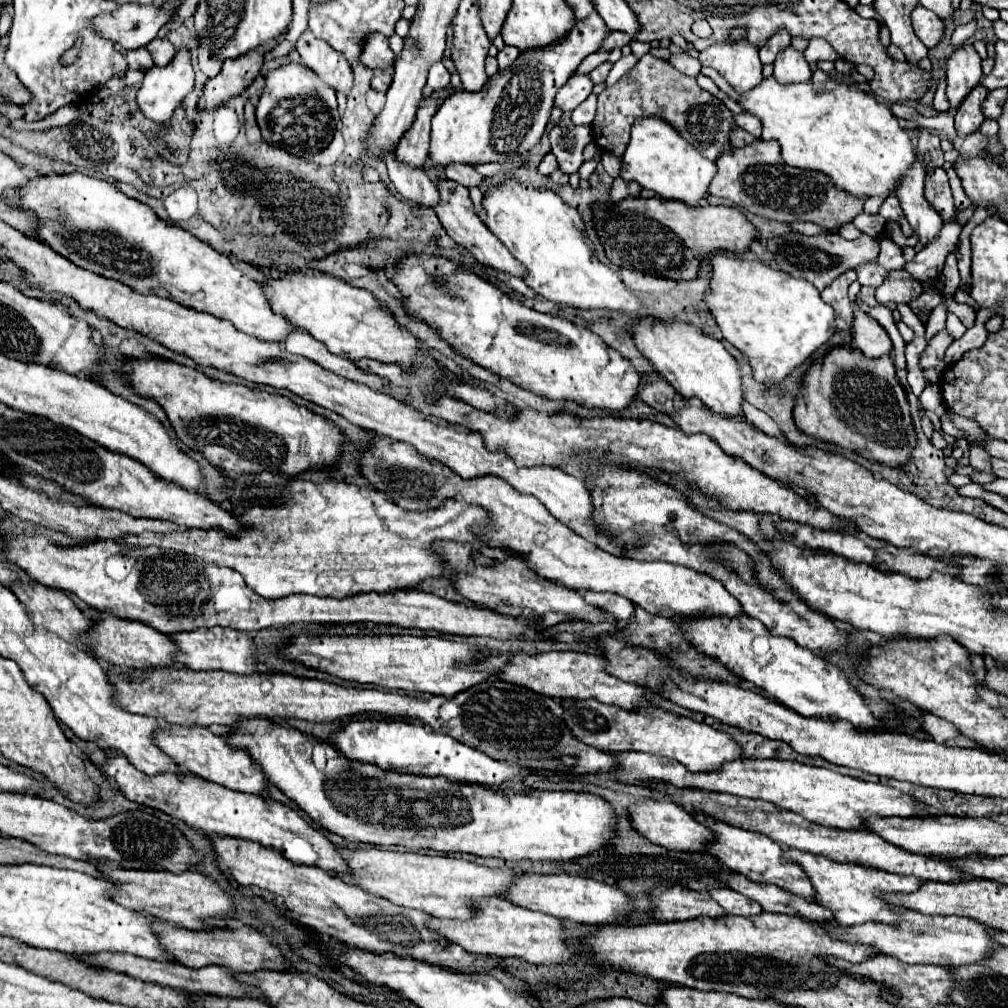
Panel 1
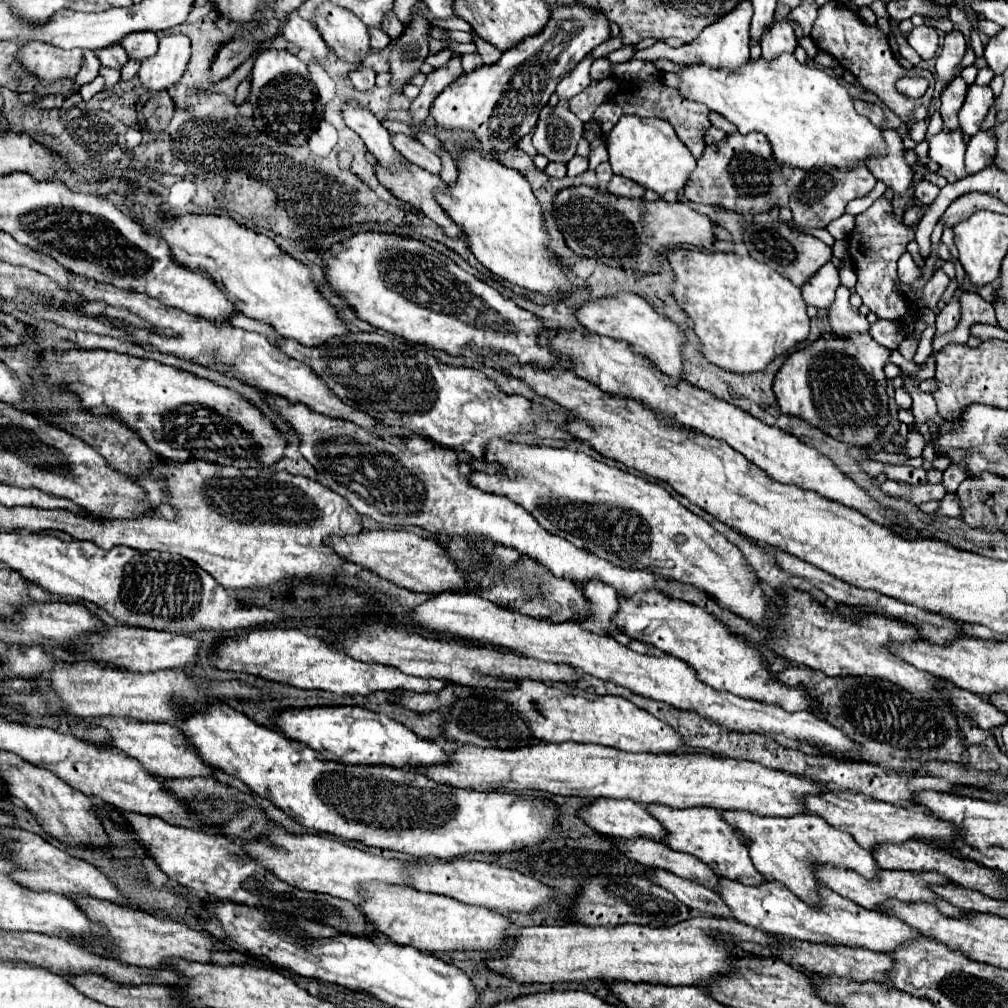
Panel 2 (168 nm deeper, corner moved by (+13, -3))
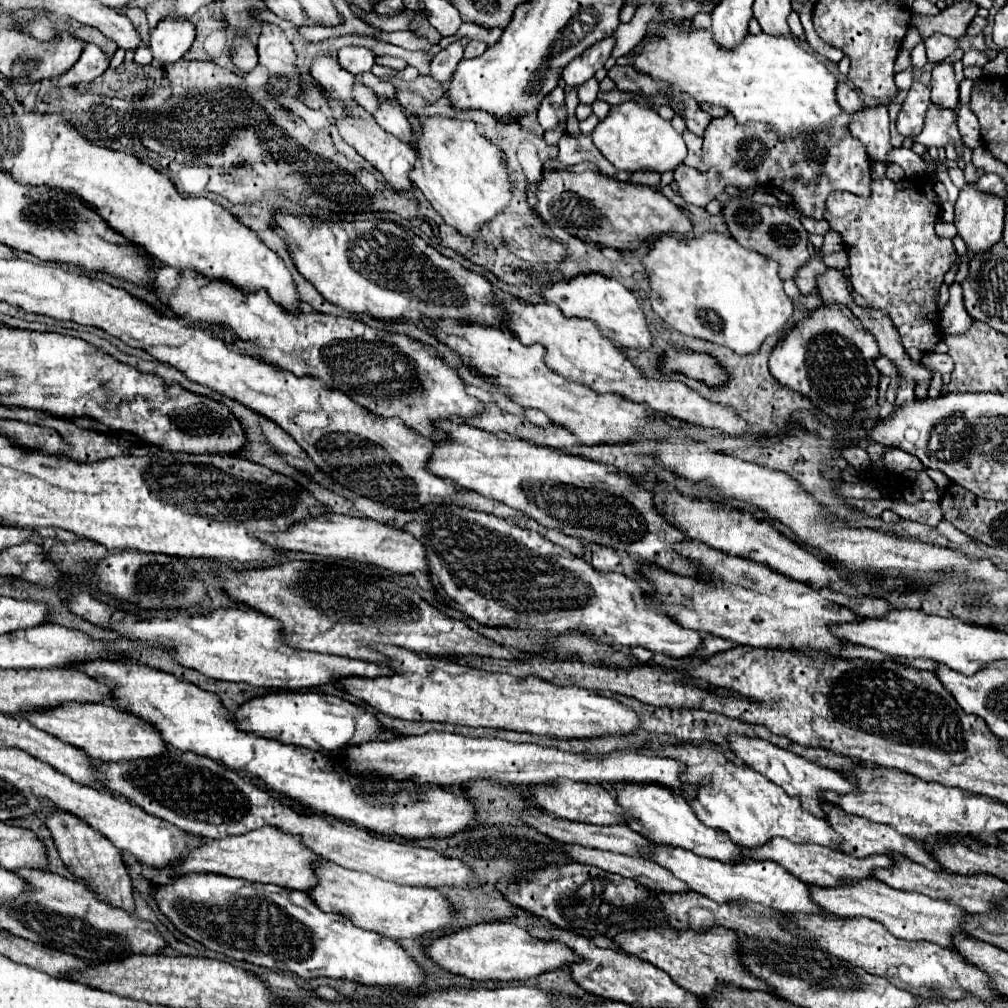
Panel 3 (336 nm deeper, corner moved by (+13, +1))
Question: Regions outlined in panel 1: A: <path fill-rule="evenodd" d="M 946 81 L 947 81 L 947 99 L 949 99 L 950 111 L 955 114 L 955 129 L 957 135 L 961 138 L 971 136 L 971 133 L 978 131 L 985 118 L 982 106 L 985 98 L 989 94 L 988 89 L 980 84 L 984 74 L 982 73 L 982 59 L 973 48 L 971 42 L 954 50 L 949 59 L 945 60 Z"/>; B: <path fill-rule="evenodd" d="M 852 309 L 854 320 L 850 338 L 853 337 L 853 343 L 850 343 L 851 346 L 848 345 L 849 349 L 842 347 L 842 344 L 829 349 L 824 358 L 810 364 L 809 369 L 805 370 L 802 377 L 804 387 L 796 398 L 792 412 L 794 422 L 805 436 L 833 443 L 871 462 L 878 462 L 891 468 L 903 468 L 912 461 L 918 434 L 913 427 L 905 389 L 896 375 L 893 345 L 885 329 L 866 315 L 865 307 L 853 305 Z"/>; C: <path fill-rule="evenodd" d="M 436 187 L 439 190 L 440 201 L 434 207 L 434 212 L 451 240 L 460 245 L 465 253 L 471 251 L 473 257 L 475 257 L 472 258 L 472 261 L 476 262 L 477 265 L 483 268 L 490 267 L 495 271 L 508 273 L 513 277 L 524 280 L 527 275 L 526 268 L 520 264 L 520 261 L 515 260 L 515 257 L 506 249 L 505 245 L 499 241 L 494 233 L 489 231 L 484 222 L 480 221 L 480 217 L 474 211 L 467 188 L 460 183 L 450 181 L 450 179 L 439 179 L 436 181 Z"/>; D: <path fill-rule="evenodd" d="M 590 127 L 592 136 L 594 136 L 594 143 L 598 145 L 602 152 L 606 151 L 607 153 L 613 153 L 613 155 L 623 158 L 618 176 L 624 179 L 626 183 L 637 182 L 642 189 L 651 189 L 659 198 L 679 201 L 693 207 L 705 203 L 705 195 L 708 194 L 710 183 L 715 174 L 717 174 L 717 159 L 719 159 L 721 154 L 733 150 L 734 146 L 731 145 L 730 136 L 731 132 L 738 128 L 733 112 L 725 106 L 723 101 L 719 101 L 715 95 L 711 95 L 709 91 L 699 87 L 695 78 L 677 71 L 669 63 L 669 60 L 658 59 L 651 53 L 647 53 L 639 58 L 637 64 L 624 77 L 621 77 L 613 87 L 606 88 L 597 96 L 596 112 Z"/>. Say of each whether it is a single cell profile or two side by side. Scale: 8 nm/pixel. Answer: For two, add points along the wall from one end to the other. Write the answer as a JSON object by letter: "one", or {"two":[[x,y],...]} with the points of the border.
{"A":{"two":[[980,84],[960,103],[955,112]]},"B":{"two":[[850,346],[857,348],[869,358],[874,359],[885,355],[892,357]]},"C":"one","D":{"two":[[622,156],[632,125],[639,118],[656,116],[668,122],[693,147],[715,162]]}}

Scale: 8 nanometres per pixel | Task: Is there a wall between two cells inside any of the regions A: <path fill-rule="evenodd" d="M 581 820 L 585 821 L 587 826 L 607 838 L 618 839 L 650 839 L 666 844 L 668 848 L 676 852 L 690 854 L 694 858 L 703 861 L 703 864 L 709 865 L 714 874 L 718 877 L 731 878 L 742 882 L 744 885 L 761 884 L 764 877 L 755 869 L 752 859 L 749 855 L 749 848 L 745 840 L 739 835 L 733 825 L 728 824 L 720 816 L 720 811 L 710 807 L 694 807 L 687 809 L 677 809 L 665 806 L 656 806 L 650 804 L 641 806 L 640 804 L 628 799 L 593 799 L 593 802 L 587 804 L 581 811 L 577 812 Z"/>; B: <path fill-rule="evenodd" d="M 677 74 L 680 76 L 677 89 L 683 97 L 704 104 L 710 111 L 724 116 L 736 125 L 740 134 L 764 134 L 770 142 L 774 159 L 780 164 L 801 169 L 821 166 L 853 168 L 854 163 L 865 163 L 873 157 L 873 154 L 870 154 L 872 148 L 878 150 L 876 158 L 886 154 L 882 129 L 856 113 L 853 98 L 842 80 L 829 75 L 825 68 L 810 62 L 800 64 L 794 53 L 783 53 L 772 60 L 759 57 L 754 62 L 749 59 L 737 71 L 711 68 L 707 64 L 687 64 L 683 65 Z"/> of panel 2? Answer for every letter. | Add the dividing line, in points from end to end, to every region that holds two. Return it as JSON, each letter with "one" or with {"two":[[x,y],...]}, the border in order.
{"A":{"two":[[645,807],[665,830],[665,836],[659,841]]},"B":"one"}

